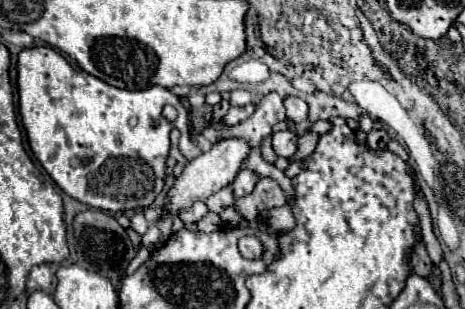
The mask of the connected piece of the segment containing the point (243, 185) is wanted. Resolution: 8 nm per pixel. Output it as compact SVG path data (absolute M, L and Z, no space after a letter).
M242 168L242 170L238 172L238 176L234 178L234 182L232 182L232 190L234 190L234 198L238 200L238 198L242 198L242 196L250 194L250 192L254 190L256 182L258 182L258 176L254 176L254 172L250 172L250 170Z

